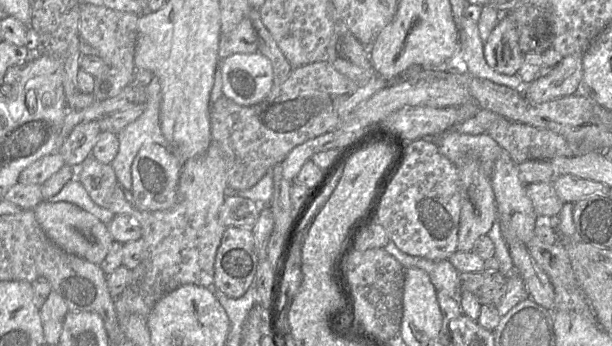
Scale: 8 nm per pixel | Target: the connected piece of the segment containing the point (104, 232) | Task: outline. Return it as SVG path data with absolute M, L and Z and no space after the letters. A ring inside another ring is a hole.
M44 200L33 208L33 212L46 236L56 246L96 265L102 263L114 241L106 224L75 204Z

